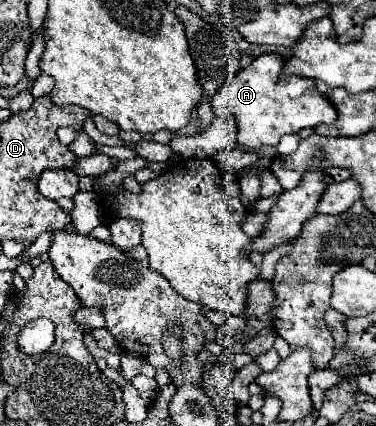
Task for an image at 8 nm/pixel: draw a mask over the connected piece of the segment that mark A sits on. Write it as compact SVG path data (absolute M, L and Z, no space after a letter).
M264 53L252 61L250 67L238 75L226 79L210 105L216 115L232 113L238 123L238 143L250 151L258 151L262 145L278 145L286 133L298 133L304 127L316 127L320 123L332 123L338 117L336 105L316 89L316 81L308 81L296 75L280 79L286 59L276 53Z

